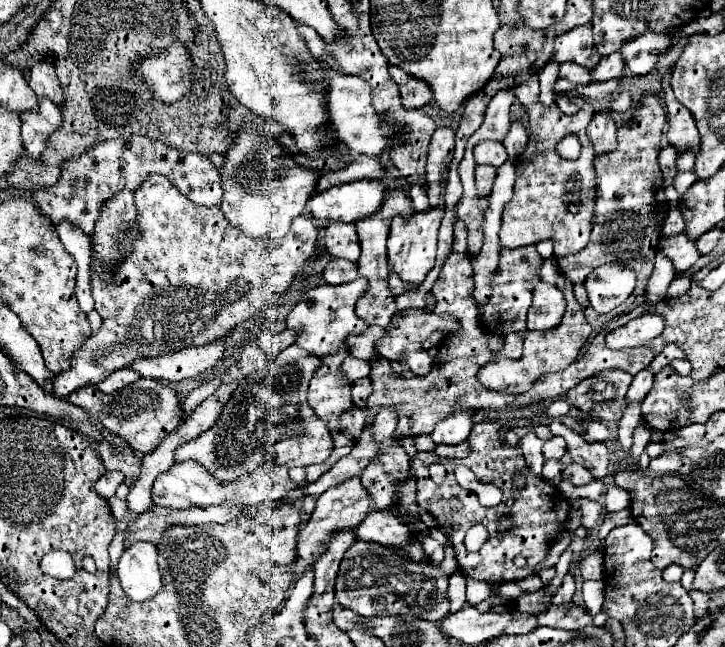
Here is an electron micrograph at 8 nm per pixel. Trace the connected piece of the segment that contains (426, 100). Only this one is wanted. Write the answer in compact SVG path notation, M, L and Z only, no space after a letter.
M388 66L388 68L390 68L390 76L400 88L402 104L406 108L422 108L432 102L432 92L428 84L422 84L422 80L414 80L412 76L406 76L398 66Z

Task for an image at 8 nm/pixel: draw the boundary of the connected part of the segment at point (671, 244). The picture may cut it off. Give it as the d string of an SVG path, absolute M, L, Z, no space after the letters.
M680 232L676 236L666 238L660 246L664 250L664 254L668 258L672 258L674 266L676 266L676 274L686 272L700 256L698 256L698 248L696 248L698 240L690 240L690 236L686 236L686 232Z

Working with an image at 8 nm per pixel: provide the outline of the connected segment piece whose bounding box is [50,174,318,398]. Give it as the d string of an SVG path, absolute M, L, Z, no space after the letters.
M150 174L148 180L142 182L142 188L134 190L134 202L140 238L134 242L134 250L118 266L114 266L112 272L102 276L94 268L96 262L92 262L90 288L96 302L94 310L102 316L102 328L92 334L82 348L76 348L72 368L50 380L50 392L58 398L66 398L82 386L102 382L114 370L126 368L138 356L158 356L162 352L182 350L188 346L204 346L218 336L226 336L234 326L250 320L262 308L276 304L282 292L292 284L294 276L304 268L306 260L316 252L318 230L308 220L292 222L292 228L290 224L284 234L270 232L254 240L244 232L238 232L238 228L232 228L230 222L224 222L224 214L218 206L208 208L194 204L182 196L170 180L158 174Z

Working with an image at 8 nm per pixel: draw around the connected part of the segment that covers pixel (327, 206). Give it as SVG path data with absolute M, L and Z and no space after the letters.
M354 180L316 192L310 202L310 214L318 220L356 222L370 216L384 200L384 186L378 180Z

